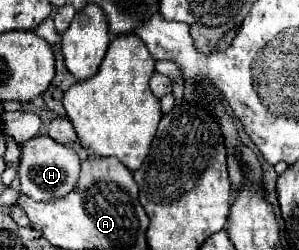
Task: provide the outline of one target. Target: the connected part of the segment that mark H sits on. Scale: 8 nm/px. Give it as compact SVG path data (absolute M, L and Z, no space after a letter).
M50 136L32 138L22 144L22 156L20 156L20 186L26 196L38 202L58 200L64 198L76 188L80 176L80 156L74 148L54 142Z

